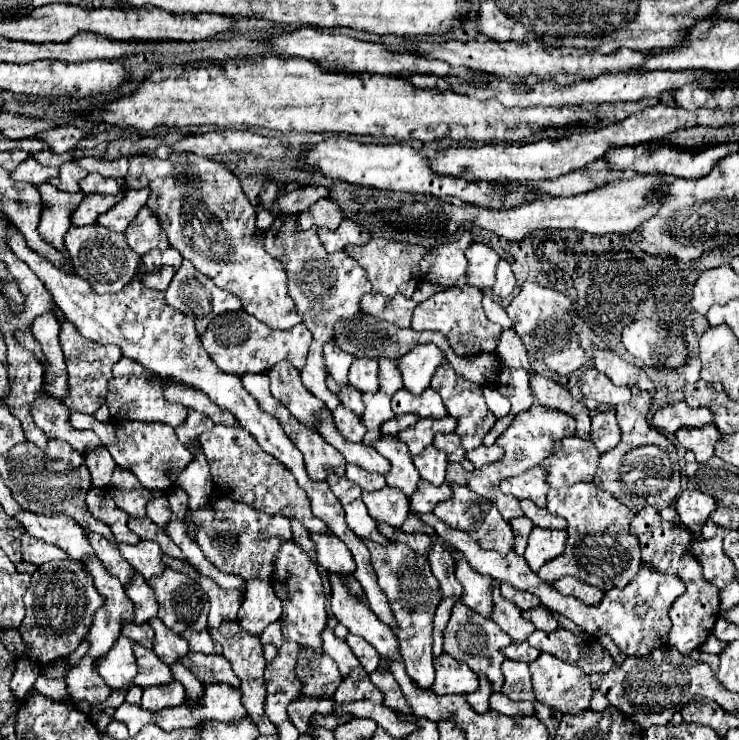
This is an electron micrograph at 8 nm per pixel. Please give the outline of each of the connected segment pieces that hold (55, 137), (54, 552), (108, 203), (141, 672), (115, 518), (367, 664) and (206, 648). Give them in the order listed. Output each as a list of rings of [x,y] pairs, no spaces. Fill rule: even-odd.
[[[66,124],[66,126],[46,130],[46,132],[38,134],[38,138],[48,142],[54,152],[70,152],[70,150],[76,148],[76,144],[82,138],[86,138],[86,130],[82,130],[78,126],[72,126],[72,124]]]
[[[22,534],[22,558],[30,564],[36,564],[36,566],[42,566],[44,562],[50,562],[50,560],[66,560],[68,554],[52,544],[46,544],[44,540],[36,540],[28,534]]]
[[[124,188],[114,194],[114,196],[102,196],[102,194],[86,194],[82,204],[76,208],[76,212],[72,214],[72,224],[76,226],[86,226],[86,224],[94,224],[98,220],[100,214],[108,212],[112,206],[116,206],[122,198],[124,198]]]
[[[140,644],[132,646],[136,664],[138,664],[138,674],[134,676],[136,686],[154,686],[154,684],[168,684],[172,680],[172,672],[168,664],[160,660],[150,648],[144,648]]]
[[[90,486],[90,490],[86,492],[86,506],[90,510],[92,516],[96,516],[98,520],[102,520],[114,534],[116,542],[126,542],[126,544],[136,544],[136,540],[140,540],[128,526],[128,514],[124,510],[120,510],[108,496],[106,488],[96,488]]]
[[[348,634],[346,636],[346,642],[350,646],[350,650],[356,654],[356,658],[360,660],[362,668],[370,674],[374,672],[378,666],[380,666],[380,656],[376,656],[376,650],[366,642],[362,640],[360,636],[354,636],[354,634]]]
[[[208,630],[182,632],[180,636],[190,644],[190,652],[202,652],[202,654],[216,654],[216,652],[220,652],[220,646],[210,638]]]

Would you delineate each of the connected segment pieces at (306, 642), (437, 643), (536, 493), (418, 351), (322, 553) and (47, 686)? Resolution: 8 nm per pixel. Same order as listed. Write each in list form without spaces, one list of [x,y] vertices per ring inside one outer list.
[[[286,540],[278,550],[274,576],[270,584],[274,588],[274,594],[282,600],[284,608],[284,614],[280,618],[282,636],[306,648],[312,648],[314,652],[322,652],[320,632],[326,626],[326,598],[324,598],[324,584],[314,560],[304,550],[300,550],[292,540]]]
[[[446,598],[441,601],[436,609],[433,622],[433,644],[432,652],[434,656],[440,656],[443,653],[443,633],[450,618],[451,610],[454,604],[460,602],[460,598]]]
[[[538,466],[530,468],[528,472],[524,472],[516,478],[504,480],[504,484],[500,484],[500,490],[516,496],[518,500],[530,498],[536,506],[546,506],[548,484],[544,482],[544,470]]]
[[[420,344],[412,348],[398,362],[404,386],[412,394],[420,394],[424,388],[430,386],[430,380],[442,362],[444,352],[436,344]]]
[[[310,534],[310,540],[316,544],[316,562],[328,572],[348,572],[352,574],[356,564],[352,560],[352,554],[332,534]]]
[[[40,674],[34,686],[38,692],[44,692],[44,696],[52,696],[54,700],[70,700],[64,680],[48,680]]]

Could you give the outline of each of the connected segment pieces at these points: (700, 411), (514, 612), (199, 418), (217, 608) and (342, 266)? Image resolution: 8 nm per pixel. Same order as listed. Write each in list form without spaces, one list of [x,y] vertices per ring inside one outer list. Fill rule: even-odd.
[[[684,400],[666,404],[658,412],[654,412],[654,418],[652,418],[652,424],[656,428],[666,430],[670,434],[674,434],[682,426],[704,426],[704,424],[712,424],[712,422],[714,422],[714,418],[708,408],[704,408],[704,406],[690,408]]]
[[[496,592],[496,608],[492,612],[492,620],[514,640],[514,642],[522,642],[528,640],[528,636],[536,630],[532,622],[522,618],[520,608],[516,608],[516,604],[504,600],[498,592]]]
[[[188,410],[184,424],[180,424],[180,428],[176,428],[176,436],[178,436],[180,442],[188,444],[192,440],[198,440],[202,430],[206,430],[204,426],[214,426],[214,422],[208,416],[196,412],[196,410]]]
[[[220,588],[220,604],[210,606],[208,628],[216,628],[222,620],[236,620],[236,612],[240,608],[240,590],[222,590]]]
[[[280,214],[274,224],[264,232],[264,248],[266,252],[280,260],[286,266],[288,276],[288,294],[296,304],[296,312],[302,316],[304,326],[312,332],[312,344],[306,358],[306,366],[300,370],[304,386],[320,398],[330,410],[338,408],[340,400],[326,388],[326,366],[322,360],[322,346],[332,340],[336,334],[336,324],[342,320],[352,320],[358,312],[358,300],[366,292],[372,290],[364,268],[348,254],[348,252],[326,252],[320,238],[318,228],[302,230],[296,214]]]

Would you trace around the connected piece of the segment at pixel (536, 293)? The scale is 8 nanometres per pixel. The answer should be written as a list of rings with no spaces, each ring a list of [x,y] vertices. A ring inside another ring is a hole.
[[[524,282],[518,296],[506,308],[510,320],[514,322],[514,330],[522,336],[528,356],[544,362],[560,376],[570,376],[584,364],[584,350],[580,346],[580,338],[574,332],[572,318],[566,312],[572,310],[572,302],[554,288],[544,288],[536,282]]]

